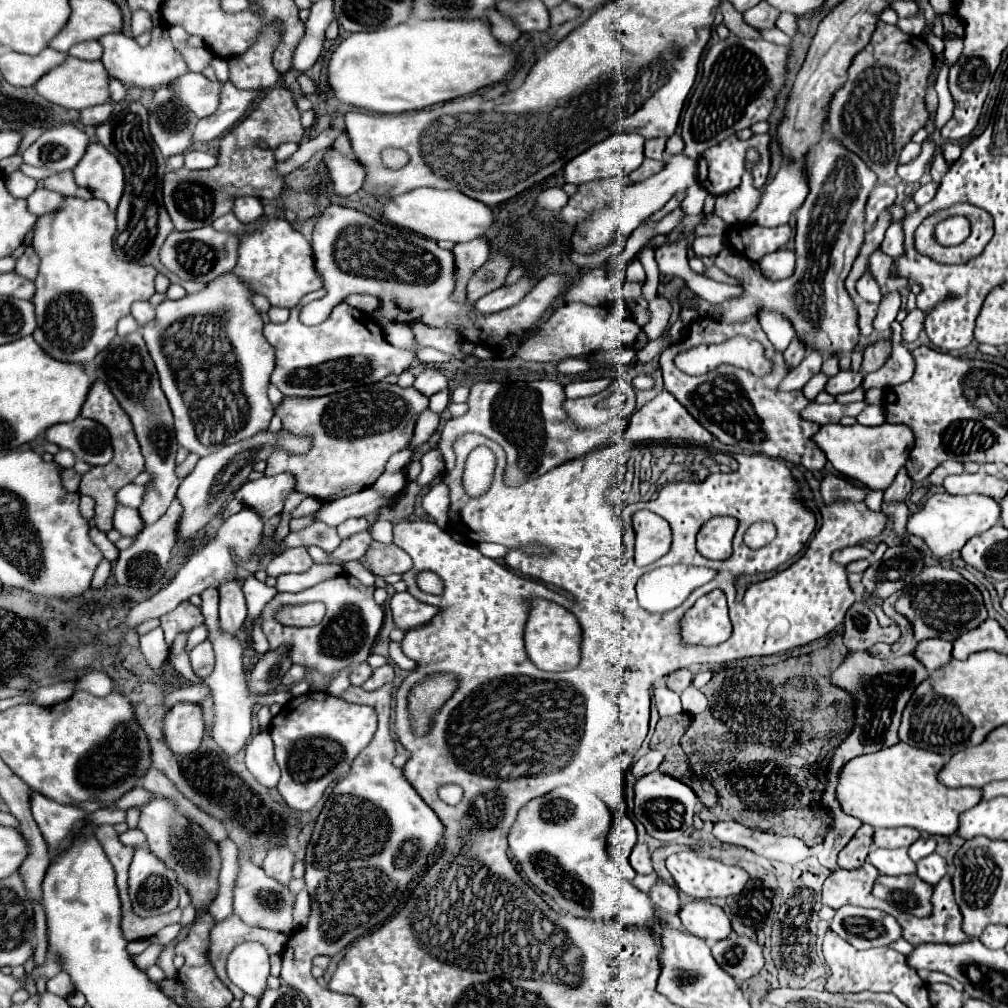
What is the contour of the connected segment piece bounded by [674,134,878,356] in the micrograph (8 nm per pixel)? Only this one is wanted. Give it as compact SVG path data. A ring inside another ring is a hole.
M826 134L814 148L810 148L802 162L810 192L804 204L796 210L794 274L786 280L748 276L748 270L744 270L744 256L732 248L726 248L714 258L714 264L720 266L720 270L724 270L728 276L740 280L744 294L722 304L710 304L692 290L680 288L676 290L674 300L678 304L688 302L696 306L698 314L702 316L714 316L714 320L718 318L732 324L750 316L758 318L764 310L778 312L792 324L796 338L806 346L806 350L814 350L822 356L838 356L842 352L852 352L860 340L858 310L844 286L844 280L864 244L864 206L872 188L876 186L878 176L874 176L874 172L862 164L860 156L854 156L854 152L842 148L842 144L834 144L834 140L830 140ZM722 260L726 260L724 268Z

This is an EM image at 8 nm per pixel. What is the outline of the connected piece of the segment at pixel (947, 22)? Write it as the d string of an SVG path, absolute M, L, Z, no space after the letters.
M942 14L942 20L944 20L944 32L954 32L958 36L964 36L964 28L960 26L960 22L958 22L956 16Z

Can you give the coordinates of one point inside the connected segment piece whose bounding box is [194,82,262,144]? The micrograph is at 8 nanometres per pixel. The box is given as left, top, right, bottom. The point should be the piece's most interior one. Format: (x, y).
(234, 102)

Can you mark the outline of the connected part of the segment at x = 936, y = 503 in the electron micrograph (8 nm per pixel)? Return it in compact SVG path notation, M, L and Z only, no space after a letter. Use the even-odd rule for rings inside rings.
M932 494L918 512L910 514L906 522L908 534L914 534L922 538L934 556L948 556L952 552L958 552L968 538L986 532L994 524L998 524L1000 518L1000 506L996 500L980 494L968 494L968 496L952 496L952 494Z

